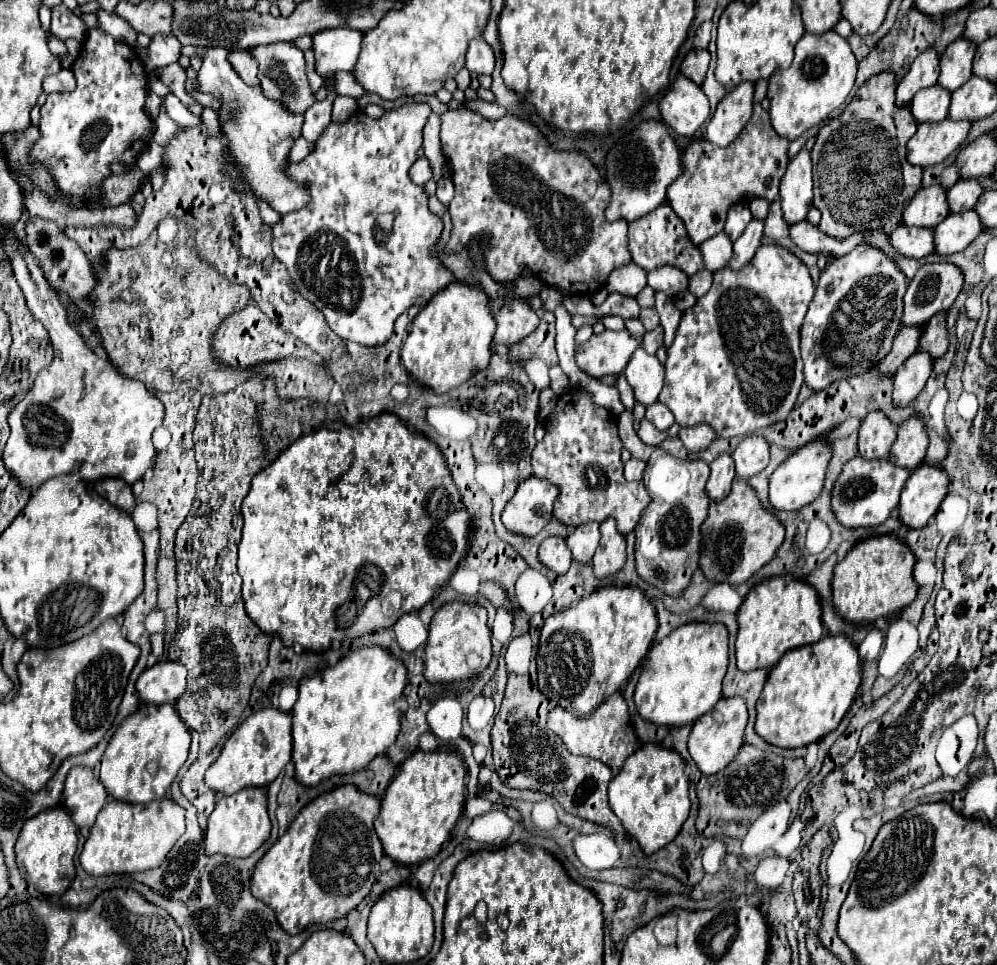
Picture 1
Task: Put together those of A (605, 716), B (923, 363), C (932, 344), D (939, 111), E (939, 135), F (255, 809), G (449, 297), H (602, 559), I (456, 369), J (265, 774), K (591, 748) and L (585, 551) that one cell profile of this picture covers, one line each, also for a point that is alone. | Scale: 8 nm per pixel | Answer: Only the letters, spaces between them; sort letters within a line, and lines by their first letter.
A K
B
C
D
E
F
G I
H
J
L

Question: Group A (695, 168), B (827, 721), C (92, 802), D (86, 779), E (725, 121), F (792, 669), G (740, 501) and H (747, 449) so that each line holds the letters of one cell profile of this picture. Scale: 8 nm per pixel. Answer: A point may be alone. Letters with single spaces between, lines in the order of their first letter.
A
B F
C D
E
G
H

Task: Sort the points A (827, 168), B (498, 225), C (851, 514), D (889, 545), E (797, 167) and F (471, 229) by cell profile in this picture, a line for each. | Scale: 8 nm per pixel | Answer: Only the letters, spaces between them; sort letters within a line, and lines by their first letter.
A
B F
C
D
E

